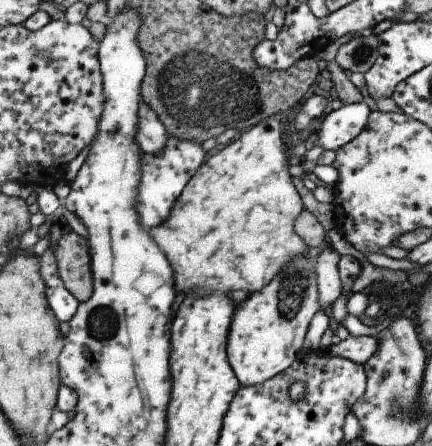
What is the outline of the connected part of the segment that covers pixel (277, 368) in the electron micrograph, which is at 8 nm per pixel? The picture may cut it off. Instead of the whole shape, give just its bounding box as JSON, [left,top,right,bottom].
[226,257,322,386]

